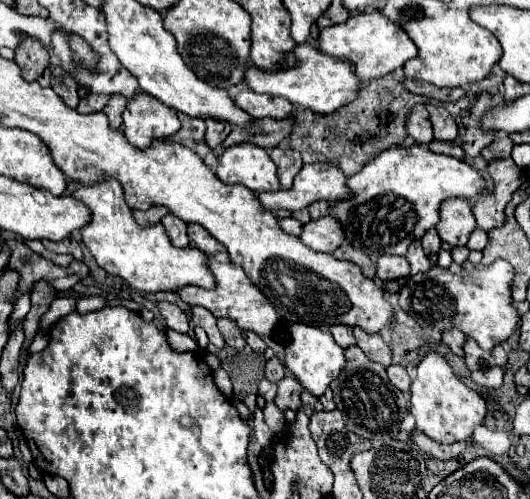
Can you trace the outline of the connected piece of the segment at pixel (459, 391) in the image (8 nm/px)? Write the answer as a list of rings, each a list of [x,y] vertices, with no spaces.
[[[427,353],[417,365],[417,377],[411,383],[411,415],[415,417],[417,431],[425,433],[437,443],[455,443],[467,441],[473,435],[473,429],[485,421],[487,405],[483,397],[461,383],[451,365],[439,353]]]

